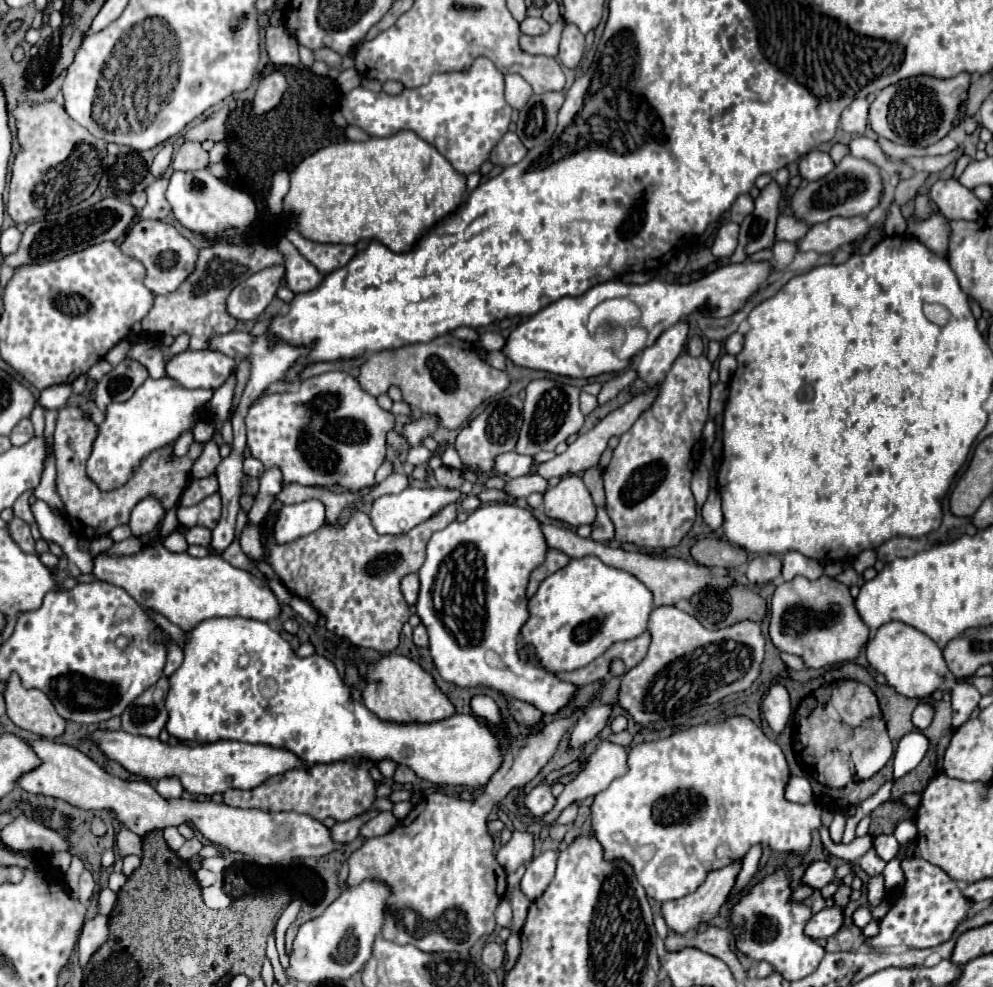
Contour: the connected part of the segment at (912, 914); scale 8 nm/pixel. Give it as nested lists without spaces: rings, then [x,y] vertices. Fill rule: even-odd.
[[[924,858],[902,860],[902,868],[906,874],[906,884],[894,892],[894,906],[892,910],[880,920],[880,934],[876,938],[868,938],[872,948],[890,948],[890,946],[916,946],[916,948],[932,948],[946,942],[960,920],[966,918],[968,904],[962,898],[960,886],[944,874],[942,868],[926,862]]]

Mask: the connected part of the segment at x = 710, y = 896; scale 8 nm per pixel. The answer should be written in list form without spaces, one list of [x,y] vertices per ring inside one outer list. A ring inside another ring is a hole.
[[[732,860],[728,866],[720,868],[720,870],[712,870],[706,880],[698,886],[696,892],[684,896],[684,898],[678,898],[678,900],[670,900],[670,902],[664,902],[662,904],[662,916],[666,918],[666,924],[672,932],[678,932],[678,934],[686,934],[688,930],[696,928],[700,922],[708,922],[716,916],[718,908],[726,902],[730,890],[734,888],[736,884],[736,878],[740,874],[740,868],[742,868],[742,860]]]

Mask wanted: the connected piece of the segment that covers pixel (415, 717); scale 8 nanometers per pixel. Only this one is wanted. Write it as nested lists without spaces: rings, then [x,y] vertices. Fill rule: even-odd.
[[[390,654],[368,668],[362,696],[364,706],[384,722],[432,724],[450,718],[456,712],[452,700],[438,688],[434,678],[424,668],[420,668],[420,664],[396,654]]]

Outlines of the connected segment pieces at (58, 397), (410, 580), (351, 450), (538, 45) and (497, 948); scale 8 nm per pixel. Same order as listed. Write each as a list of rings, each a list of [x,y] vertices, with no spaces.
[[[68,384],[50,386],[40,392],[40,404],[42,404],[42,408],[62,408],[62,406],[66,406],[66,402],[72,394],[74,392]]]
[[[408,574],[402,580],[402,594],[406,598],[408,604],[416,604],[418,602],[418,592],[420,592],[420,580],[418,574]]]
[[[326,372],[306,378],[294,390],[282,394],[264,394],[250,406],[246,418],[248,448],[264,468],[278,466],[284,474],[284,484],[298,482],[302,486],[334,486],[340,484],[350,492],[374,484],[374,474],[386,456],[386,434],[394,428],[390,412],[376,404],[376,398],[360,388],[346,372]]]
[[[560,18],[556,24],[550,26],[546,34],[540,36],[522,36],[520,48],[528,54],[544,54],[544,56],[556,56],[558,44],[560,44],[560,30],[564,28],[564,20]]]
[[[488,942],[488,944],[484,946],[484,950],[482,950],[482,962],[484,962],[488,968],[496,970],[498,966],[504,964],[504,948],[502,948],[498,942]]]

